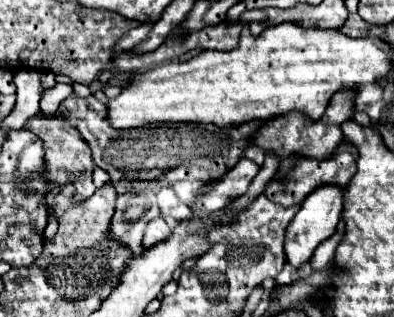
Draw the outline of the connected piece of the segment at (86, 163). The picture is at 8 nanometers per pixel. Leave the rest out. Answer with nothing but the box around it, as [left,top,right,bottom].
[25,115,95,203]

